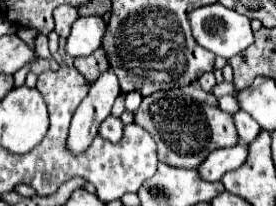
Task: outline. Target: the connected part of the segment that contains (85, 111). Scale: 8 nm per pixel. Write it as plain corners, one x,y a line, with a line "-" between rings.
111,68
89,86
89,92
77,106
69,128
67,148
73,154
79,154
89,148
89,144
99,132
99,124
111,114
111,106
119,94
121,88

